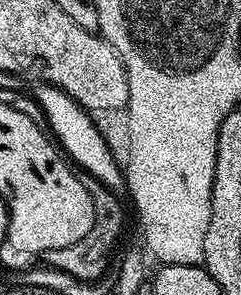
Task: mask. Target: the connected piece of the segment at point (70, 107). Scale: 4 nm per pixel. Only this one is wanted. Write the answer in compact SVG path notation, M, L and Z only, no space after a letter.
M39 84L34 88L36 90L33 90L33 97L41 104L41 108L47 117L47 126L50 133L54 135L58 145L65 151L66 157L76 167L84 166L95 177L92 179L98 180L108 190L111 190L114 194L122 195L125 190L124 171L121 169L120 163L119 166L115 163L115 158L111 155L111 150L107 147L102 132L95 127L95 122L91 119L94 117L83 107L78 106L64 90L59 90L50 84Z

